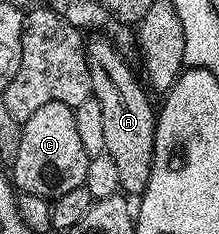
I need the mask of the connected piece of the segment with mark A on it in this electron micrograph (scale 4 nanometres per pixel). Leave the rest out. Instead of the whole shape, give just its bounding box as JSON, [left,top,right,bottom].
[85,38,157,197]

